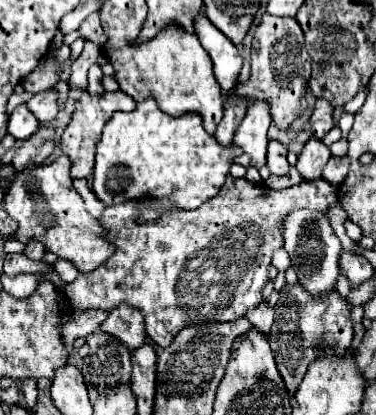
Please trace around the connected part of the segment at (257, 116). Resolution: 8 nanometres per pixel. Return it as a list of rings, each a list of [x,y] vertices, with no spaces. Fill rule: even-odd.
[[[255,102],[247,108],[247,114],[235,134],[235,146],[243,150],[243,154],[235,160],[241,166],[255,166],[261,168],[267,162],[267,130],[271,118],[267,114],[265,102]]]

